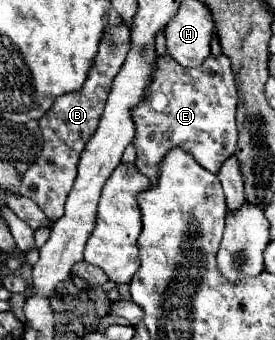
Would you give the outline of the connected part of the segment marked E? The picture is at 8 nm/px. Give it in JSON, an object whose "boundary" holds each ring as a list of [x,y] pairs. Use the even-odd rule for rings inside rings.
{"boundary":[[[169,54],[157,56],[157,68],[153,70],[153,84],[149,84],[149,92],[145,92],[145,100],[133,108],[133,124],[135,124],[135,168],[145,174],[151,182],[157,180],[157,172],[165,152],[173,148],[185,148],[205,170],[217,174],[223,160],[233,156],[237,144],[237,126],[235,126],[235,106],[237,106],[237,88],[231,72],[229,60],[219,56],[209,56],[199,68],[183,68]]]}

